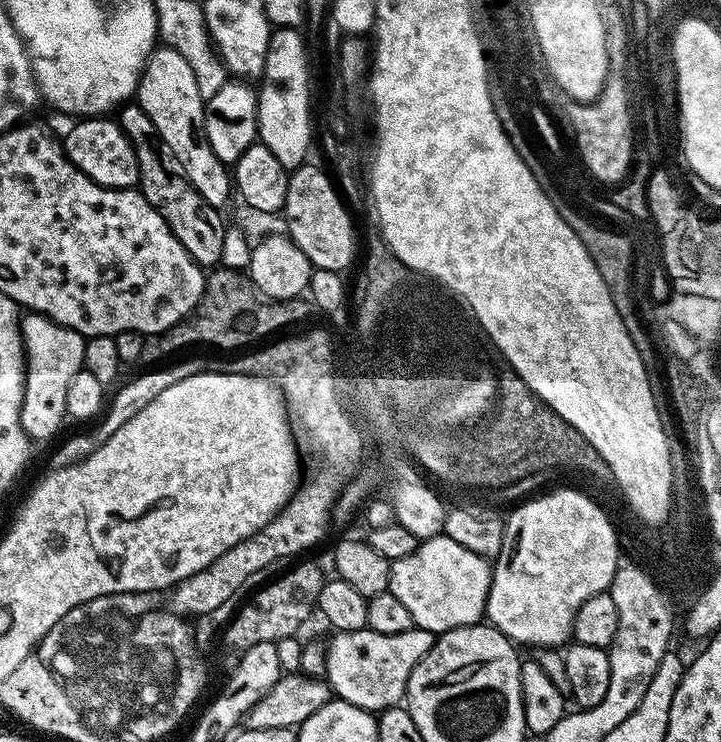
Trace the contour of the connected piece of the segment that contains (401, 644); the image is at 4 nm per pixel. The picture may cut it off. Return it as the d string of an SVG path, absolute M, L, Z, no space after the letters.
M414 626L402 634L378 634L374 629L366 627L353 632L336 632L333 637L326 644L328 687L339 699L365 708L370 713L379 714L385 708L397 707L405 699L410 674L414 674L414 666L418 666L418 662L422 662L422 658L426 658L428 651L436 645L437 633Z

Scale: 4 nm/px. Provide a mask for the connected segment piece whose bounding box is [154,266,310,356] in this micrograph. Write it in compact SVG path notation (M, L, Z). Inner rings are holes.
M225 266L217 267L215 270L209 271L207 273L204 282L204 297L200 299L199 306L197 306L197 308L195 308L194 311L189 314L187 318L185 318L184 320L179 320L176 325L168 329L167 332L163 333L163 335L159 337L160 344L156 345L154 348L154 352L156 355L160 356L163 354L163 352L176 352L179 350L179 348L186 347L187 344L213 344L213 346L216 348L238 348L234 350L240 350L243 349L245 346L248 346L243 346L243 344L248 344L251 342L251 340L258 339L259 336L268 336L271 334L271 332L276 332L279 330L279 328L284 328L287 326L287 324L292 324L295 322L295 320L302 319L303 316L307 314L308 308L310 309L309 301L304 298L297 298L295 300L269 300L267 296L262 295L262 293L260 293L260 291L256 289L252 279L248 277L247 274L245 274L243 271L235 272L235 270L232 268L224 267Z

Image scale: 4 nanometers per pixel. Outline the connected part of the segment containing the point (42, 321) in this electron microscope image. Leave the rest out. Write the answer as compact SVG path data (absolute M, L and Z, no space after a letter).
M28 312L21 319L20 337L24 339L22 430L33 442L48 440L66 421L66 389L70 387L70 378L84 366L86 337L38 312Z

